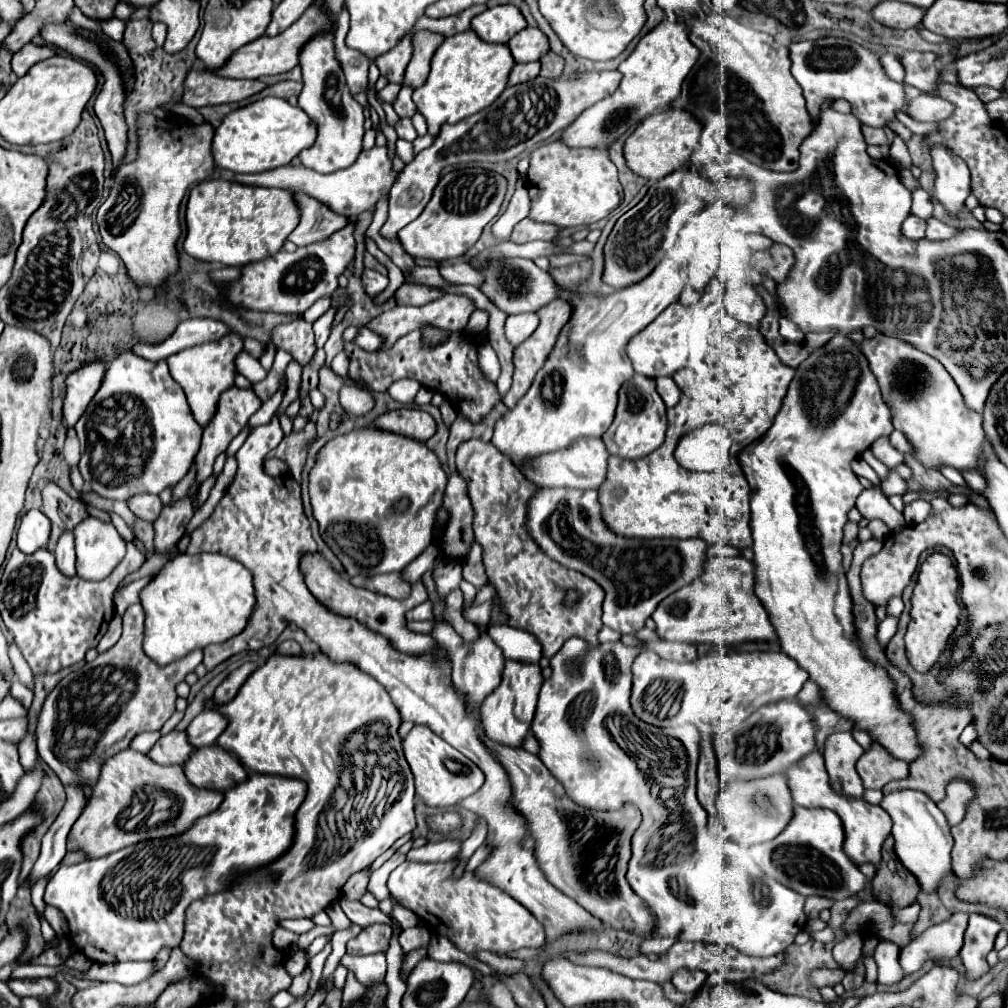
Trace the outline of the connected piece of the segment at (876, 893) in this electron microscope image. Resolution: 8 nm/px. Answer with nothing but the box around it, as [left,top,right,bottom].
[872,837,920,909]

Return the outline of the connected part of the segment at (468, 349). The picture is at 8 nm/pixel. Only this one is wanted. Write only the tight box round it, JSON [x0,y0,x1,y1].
[344,331,500,421]

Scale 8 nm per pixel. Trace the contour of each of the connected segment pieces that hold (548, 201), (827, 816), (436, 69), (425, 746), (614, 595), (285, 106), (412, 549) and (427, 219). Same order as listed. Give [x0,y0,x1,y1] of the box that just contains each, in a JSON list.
[[526,141,622,229],[752,805,868,901],[412,29,514,135],[402,725,484,807],[524,487,708,634],[212,97,316,173],[308,427,448,575],[398,167,506,261]]

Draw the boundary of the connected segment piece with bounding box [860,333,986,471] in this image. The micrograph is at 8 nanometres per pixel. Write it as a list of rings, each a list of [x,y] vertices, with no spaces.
[[[880,333],[872,339],[864,339],[860,349],[878,379],[884,403],[892,413],[894,429],[902,431],[912,445],[912,457],[928,469],[940,469],[942,465],[950,465],[958,471],[976,469],[986,441],[982,415],[968,409],[944,365],[914,345]]]

